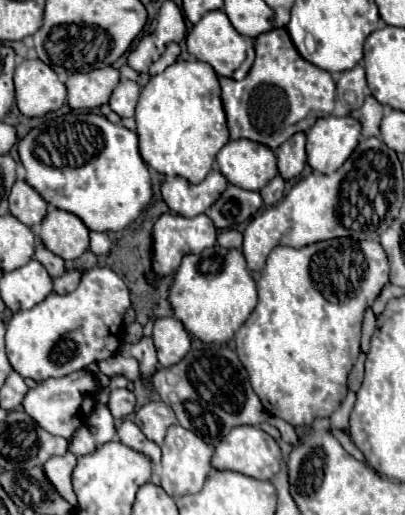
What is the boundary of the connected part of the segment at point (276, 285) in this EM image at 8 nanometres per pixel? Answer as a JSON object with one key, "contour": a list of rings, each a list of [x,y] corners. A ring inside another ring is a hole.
{"contour":[[[333,238],[303,248],[277,246],[257,282],[259,302],[247,322],[235,334],[237,356],[249,374],[255,394],[271,416],[279,416],[295,428],[311,426],[317,418],[329,418],[347,396],[347,376],[359,358],[363,314],[389,284],[389,260],[377,240]]]}

